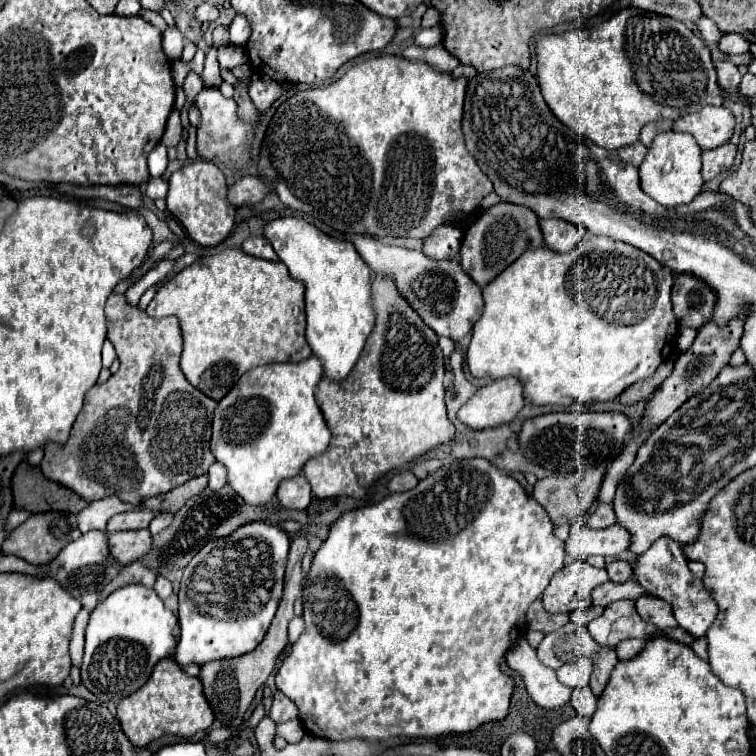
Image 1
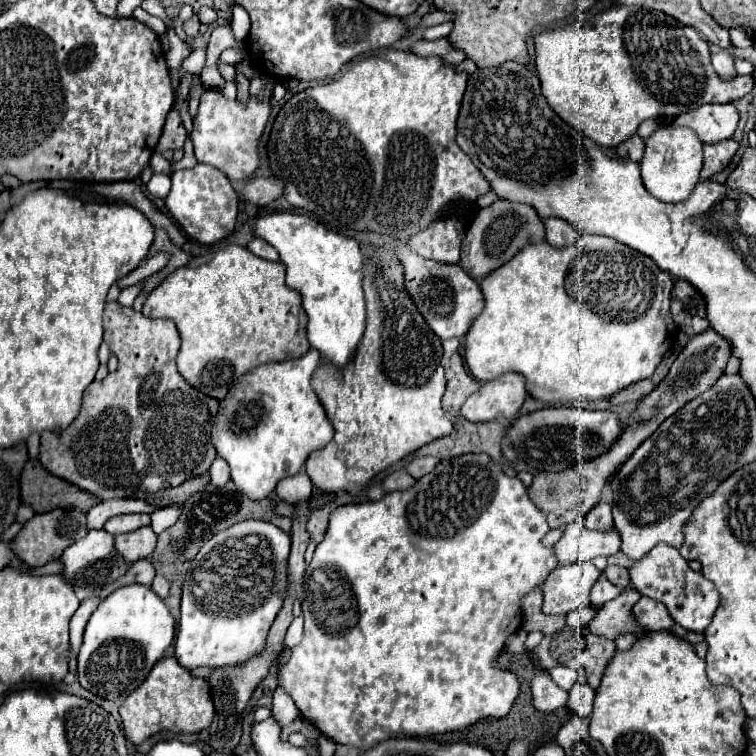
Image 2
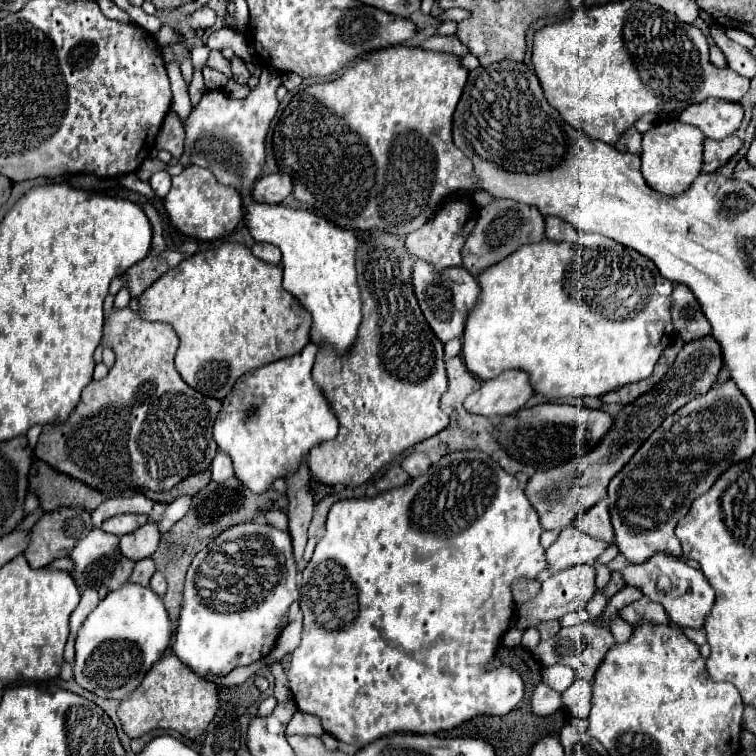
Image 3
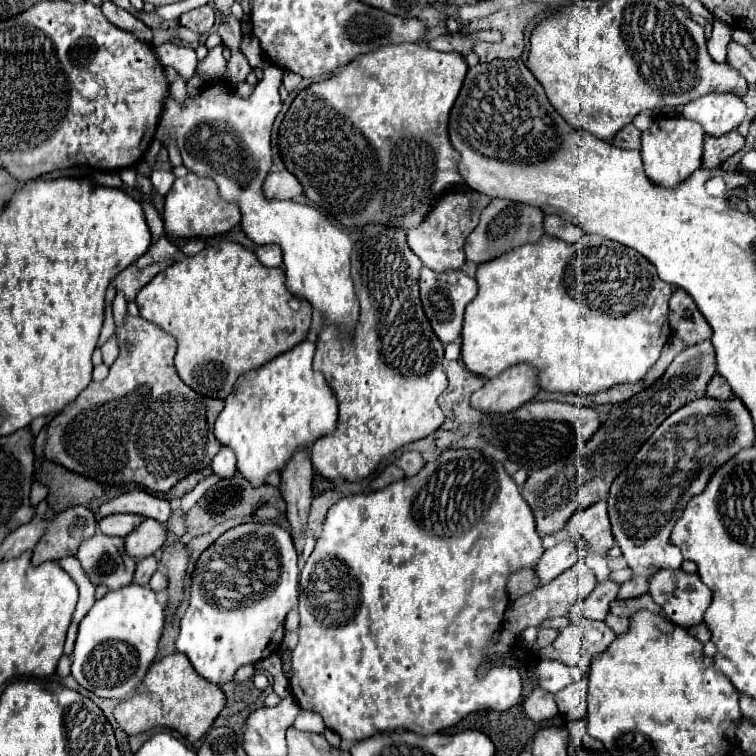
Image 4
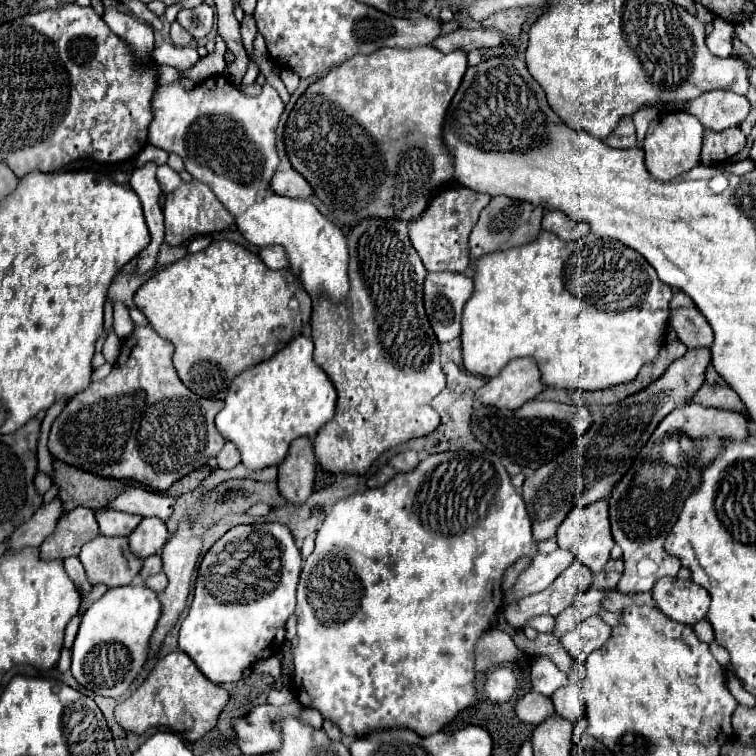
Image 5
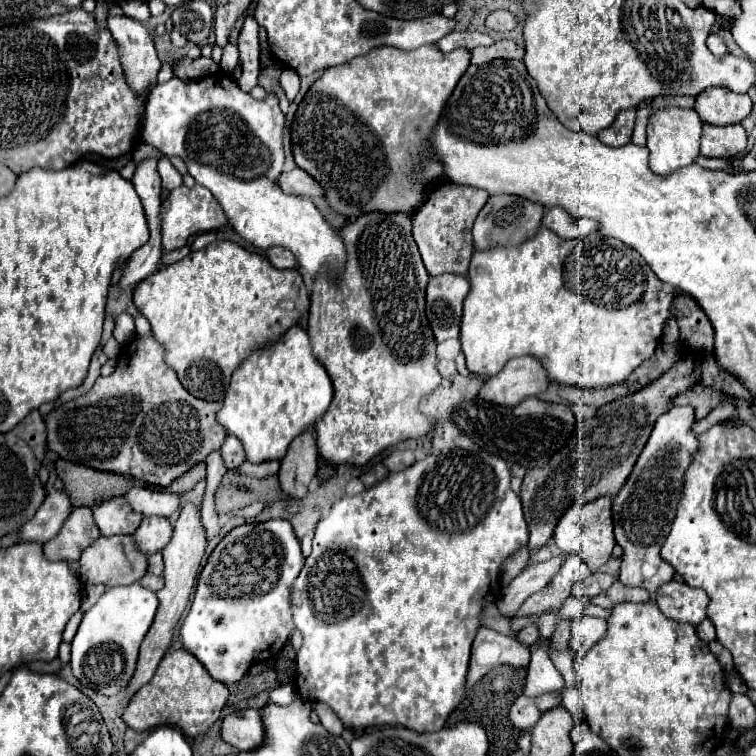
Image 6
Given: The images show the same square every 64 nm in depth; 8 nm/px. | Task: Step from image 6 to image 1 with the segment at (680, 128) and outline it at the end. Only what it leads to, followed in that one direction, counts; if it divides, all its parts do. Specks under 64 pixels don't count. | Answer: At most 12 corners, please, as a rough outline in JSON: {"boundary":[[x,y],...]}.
{"boundary":[[658,134],[640,164],[642,190],[668,208],[704,184],[690,134]]}

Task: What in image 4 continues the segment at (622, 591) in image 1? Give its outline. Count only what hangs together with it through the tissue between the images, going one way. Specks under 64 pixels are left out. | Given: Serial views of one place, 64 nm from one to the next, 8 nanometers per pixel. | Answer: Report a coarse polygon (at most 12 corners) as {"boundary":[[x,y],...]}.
{"boundary":[[606,500],[578,510],[562,538],[584,542],[582,560],[608,580],[614,536]]}

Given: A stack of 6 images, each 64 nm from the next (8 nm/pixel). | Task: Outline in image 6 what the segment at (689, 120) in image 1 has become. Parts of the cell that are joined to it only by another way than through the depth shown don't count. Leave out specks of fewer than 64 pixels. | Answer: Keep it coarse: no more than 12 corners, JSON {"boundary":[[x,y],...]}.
{"boundary":[[714,86],[696,96],[700,120],[716,126],[742,122],[748,94]]}

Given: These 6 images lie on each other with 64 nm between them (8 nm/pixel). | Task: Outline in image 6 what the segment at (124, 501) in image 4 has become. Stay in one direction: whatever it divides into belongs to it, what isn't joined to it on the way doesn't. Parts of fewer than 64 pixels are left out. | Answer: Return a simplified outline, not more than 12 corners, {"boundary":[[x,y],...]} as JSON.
{"boundary":[[136,486],[126,494],[144,516],[170,518],[180,508],[180,494]]}

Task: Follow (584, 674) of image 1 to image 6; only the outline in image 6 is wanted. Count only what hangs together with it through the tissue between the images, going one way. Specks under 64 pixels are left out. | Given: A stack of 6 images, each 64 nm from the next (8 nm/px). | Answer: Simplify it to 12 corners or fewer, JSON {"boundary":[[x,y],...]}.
{"boundary":[[532,646],[524,696],[564,688],[544,646]]}

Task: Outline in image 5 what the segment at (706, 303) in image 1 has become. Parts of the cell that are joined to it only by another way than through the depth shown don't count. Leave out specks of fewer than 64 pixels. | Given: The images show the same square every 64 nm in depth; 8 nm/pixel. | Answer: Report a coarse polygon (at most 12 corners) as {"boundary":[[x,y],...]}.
{"boundary":[[674,294],[670,324],[690,350],[712,348],[712,328],[688,294]]}

